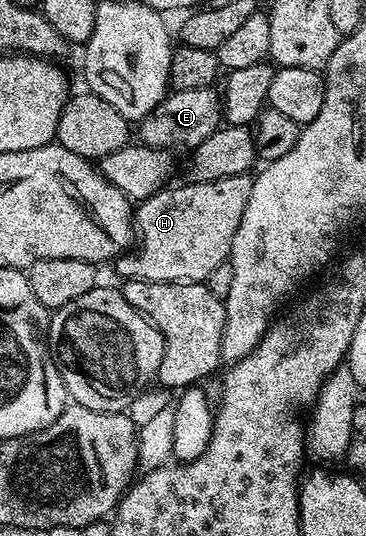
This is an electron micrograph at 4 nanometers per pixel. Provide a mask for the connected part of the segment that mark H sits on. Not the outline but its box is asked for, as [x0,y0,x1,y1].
[114,174,252,282]

